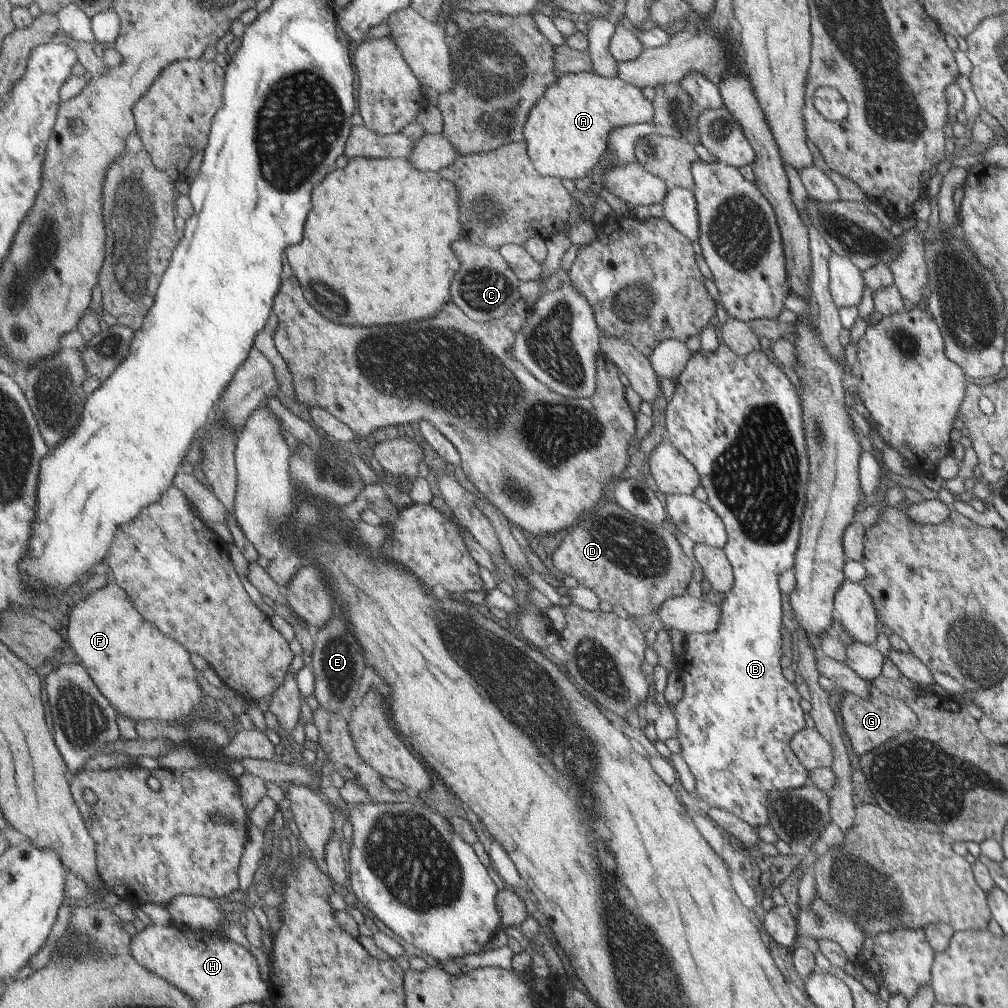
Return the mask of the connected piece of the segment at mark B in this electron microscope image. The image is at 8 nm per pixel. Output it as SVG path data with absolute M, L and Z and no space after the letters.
M725 343L720 344L715 350L706 354L698 351L691 353L685 363L681 374L672 381L674 390L671 400L665 407L665 432L667 440L683 454L685 458L695 467L695 472L699 475L700 485L703 487L707 497L709 508L722 520L726 532L726 541L722 549L729 561L734 583L732 589L726 593L718 606L718 622L716 629L709 633L688 633L684 638L684 654L679 656L672 669L676 677L681 681L681 698L673 705L672 715L676 720L676 733L680 748L681 758L691 771L694 778L693 799L702 808L721 809L725 813L736 816L751 828L757 828L768 824L768 796L771 791L795 790L808 784L805 767L798 761L794 751L790 749L789 742L795 733L806 727L803 721L803 714L799 708L799 694L797 690L785 682L781 676L781 666L779 666L779 622L781 622L781 605L779 603L779 591L777 587L777 576L783 570L790 569L794 563L795 551L800 535L800 520L805 506L805 490L807 490L807 456L805 456L805 417L802 414L801 394L793 388L793 384L787 380L785 372L769 360L761 349L753 352L738 355Z

